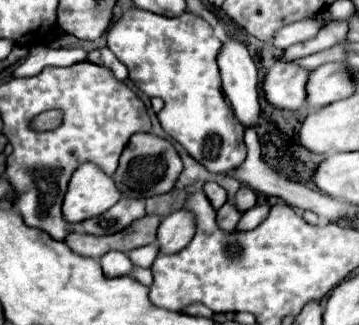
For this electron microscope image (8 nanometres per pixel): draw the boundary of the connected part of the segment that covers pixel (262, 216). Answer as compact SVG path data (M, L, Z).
M264 204L264 206L254 206L254 208L246 210L246 212L242 214L236 230L254 230L258 224L262 224L262 222L266 220L268 212L270 212L270 206L268 206L268 204Z

